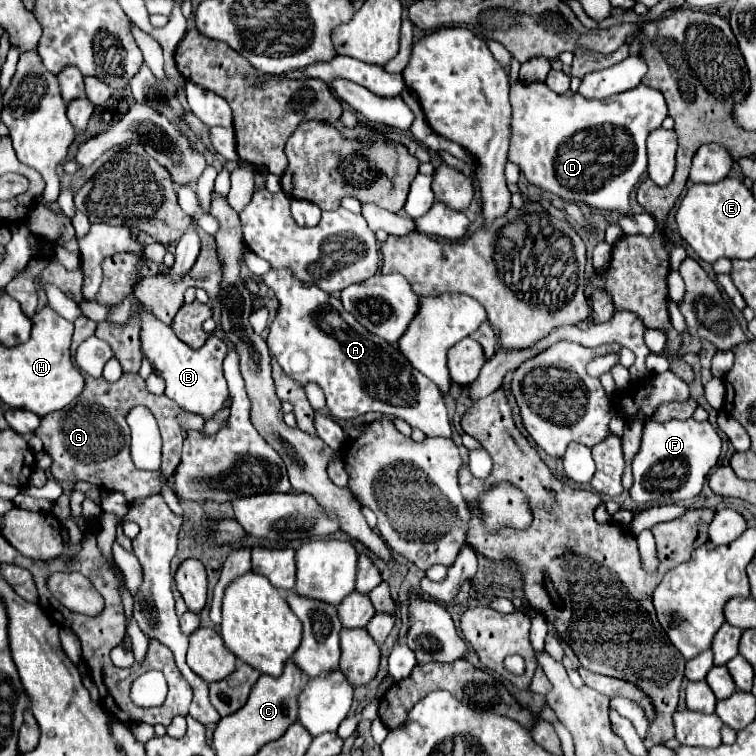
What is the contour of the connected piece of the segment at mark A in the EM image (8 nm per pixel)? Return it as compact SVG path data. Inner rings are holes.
M275 269L264 274L263 281L269 289L273 289L279 301L277 315L269 325L267 335L269 353L295 383L299 383L301 387L305 387L307 383L317 383L323 389L331 417L353 419L357 415L377 411L385 417L405 419L411 427L419 427L427 437L451 437L451 423L441 391L433 381L413 369L409 361L395 349L395 345L363 329L363 325L359 325L359 321L355 321L355 317L351 317L351 313L343 309L343 303L337 297L327 295L315 285L299 281L291 273L291 269Z

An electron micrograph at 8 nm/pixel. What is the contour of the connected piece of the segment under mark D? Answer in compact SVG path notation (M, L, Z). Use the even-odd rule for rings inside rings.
M513 83L511 85L511 147L509 147L509 161L519 167L525 179L541 187L549 193L555 193L563 201L569 203L585 203L591 209L607 209L619 211L622 215L633 217L631 211L631 193L641 175L647 171L647 149L645 141L651 131L659 129L663 119L667 117L667 103L661 91L637 85L635 89L623 91L615 97L607 97L603 101L585 99L579 93L573 95L557 95L545 83ZM621 137L621 147L615 145Z

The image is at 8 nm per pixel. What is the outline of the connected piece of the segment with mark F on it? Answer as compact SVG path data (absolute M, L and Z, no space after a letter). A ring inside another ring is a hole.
M647 421L643 427L641 447L633 459L635 483L629 489L631 499L637 505L653 503L679 503L695 499L701 493L709 469L721 455L721 437L709 421Z

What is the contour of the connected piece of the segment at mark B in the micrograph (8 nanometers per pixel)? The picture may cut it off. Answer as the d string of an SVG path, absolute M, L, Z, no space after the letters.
M151 313L141 315L143 327L141 327L141 345L143 355L151 361L157 375L161 375L167 383L165 395L171 397L177 405L181 405L189 413L201 415L205 421L211 421L217 411L223 409L225 401L229 399L227 381L223 377L223 359L227 355L227 345L223 339L211 335L201 349L187 347L173 329L159 319L155 319Z

